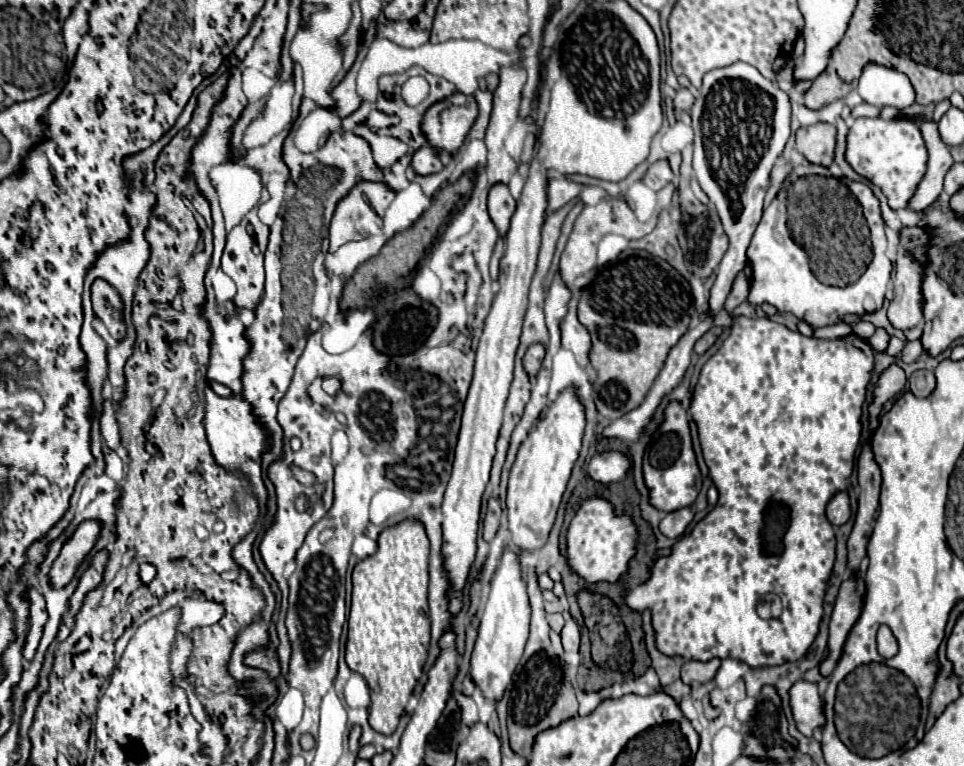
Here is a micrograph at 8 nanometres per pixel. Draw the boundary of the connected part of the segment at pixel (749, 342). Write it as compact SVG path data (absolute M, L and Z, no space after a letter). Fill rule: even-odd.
M737 316L733 318L731 334L719 348L715 356L711 356L699 376L699 382L695 386L695 394L689 406L689 414L693 416L697 428L699 428L699 440L703 448L705 462L709 466L709 474L719 490L719 502L717 506L701 520L697 526L681 536L673 546L669 556L661 556L655 560L651 568L651 576L647 582L639 584L628 592L625 600L627 606L635 612L643 612L645 608L651 610L651 622L655 630L655 646L659 652L667 656L681 656L685 660L701 660L707 662L711 658L735 658L739 662L745 662L751 668L763 668L763 666L779 666L779 662L793 662L795 658L803 658L807 654L811 642L815 640L815 634L819 632L819 622L823 618L823 598L827 580L831 576L831 568L835 562L835 534L831 522L827 522L825 506L837 494L839 490L847 488L849 476L853 472L855 462L855 450L861 440L861 406L865 402L865 390L871 380L873 372L873 350L869 342L859 338L857 334L849 334L845 338L837 340L817 340L811 336L803 336L801 332L793 332L783 324L771 322L769 318L745 318ZM763 594L777 594L783 602L783 612L779 618L763 620L757 616L757 602Z

